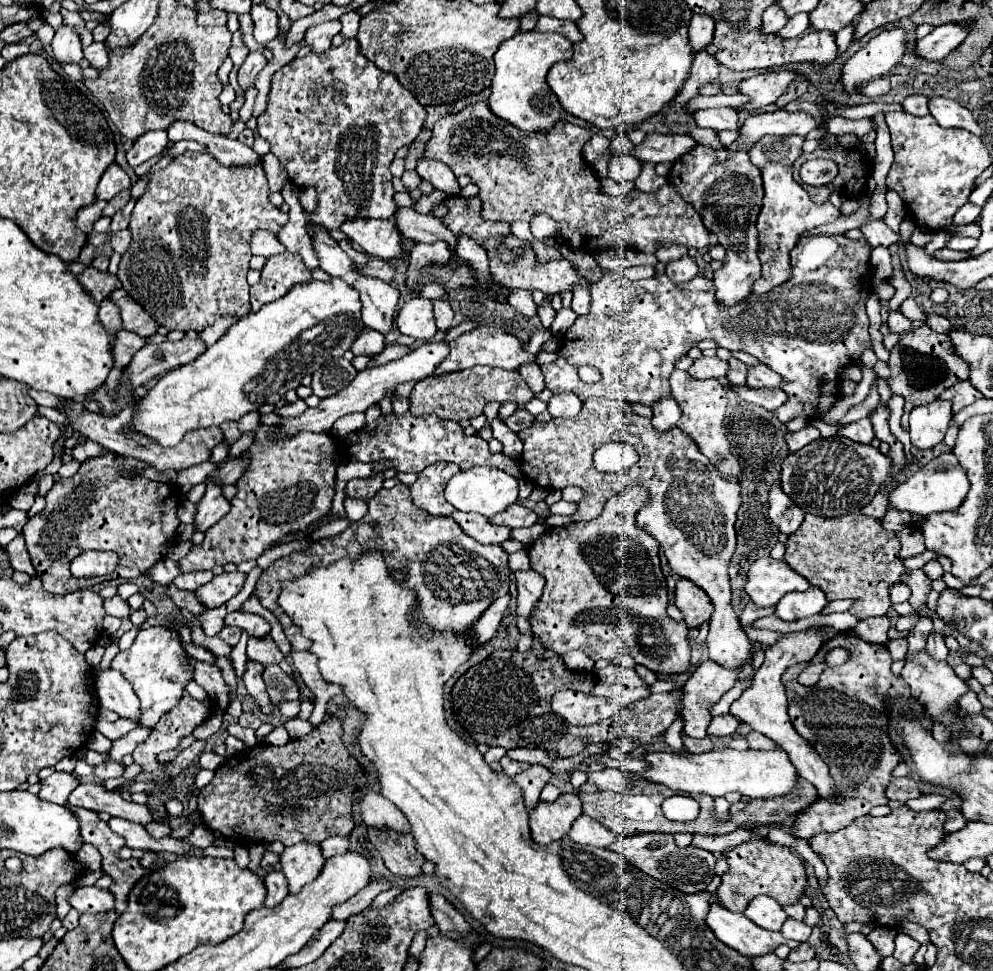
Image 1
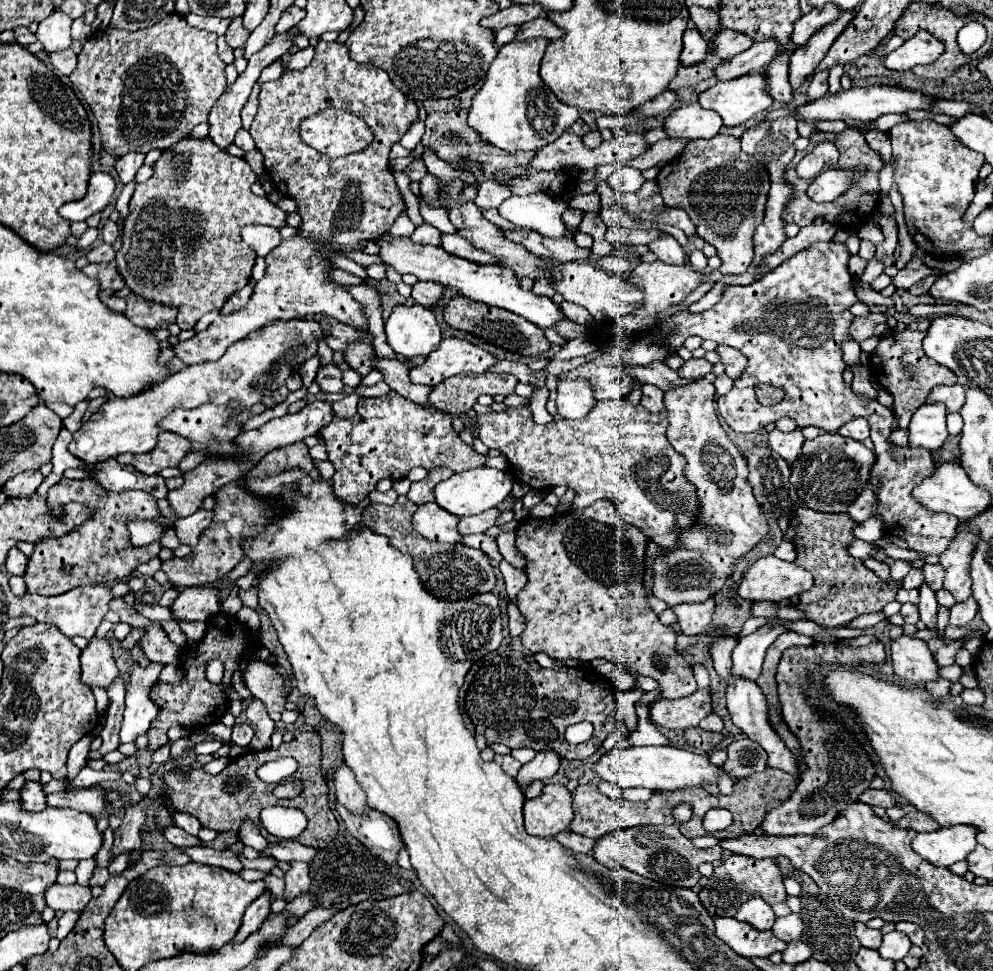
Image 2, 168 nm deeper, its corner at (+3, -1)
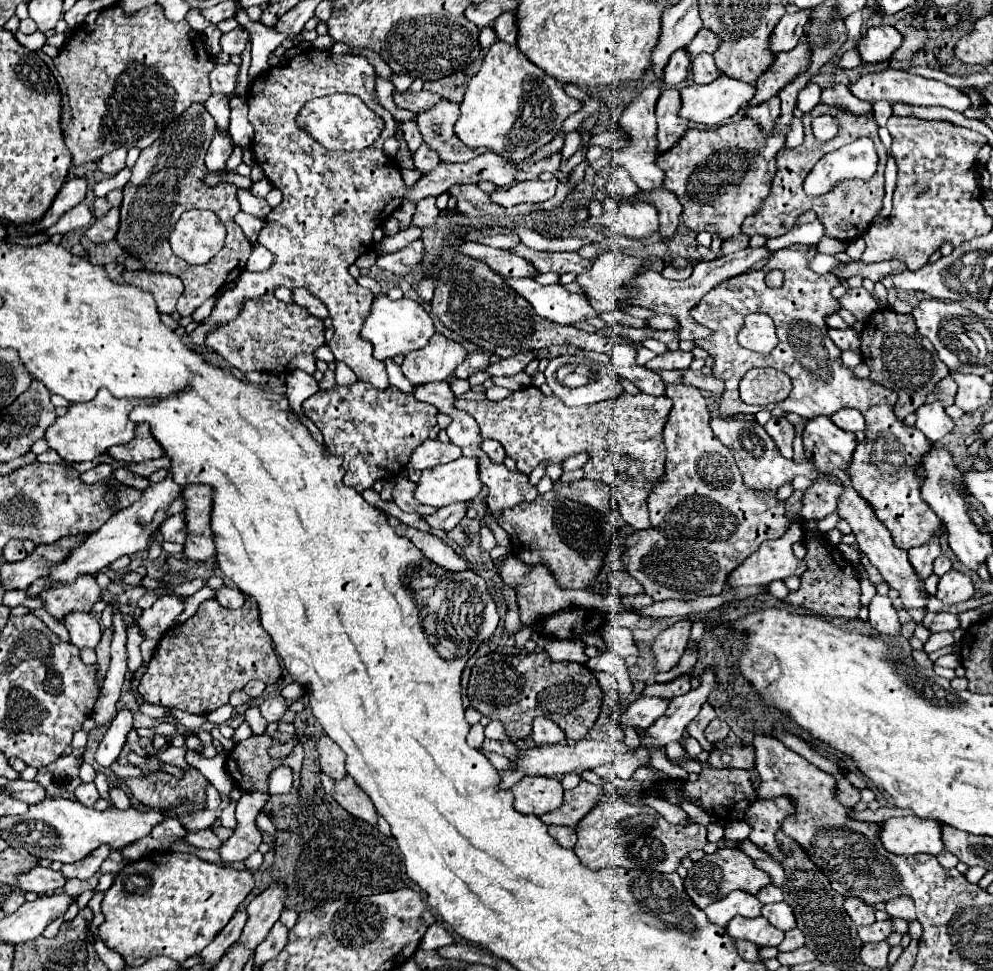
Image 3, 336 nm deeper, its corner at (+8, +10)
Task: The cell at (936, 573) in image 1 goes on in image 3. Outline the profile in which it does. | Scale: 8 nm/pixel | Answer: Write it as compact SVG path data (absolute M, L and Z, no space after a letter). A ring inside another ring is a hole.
M940 555L940 557L934 559L934 573L936 573L938 577L942 577L944 573L948 573L952 567L954 567L954 565L952 565L952 561L950 561L946 555Z

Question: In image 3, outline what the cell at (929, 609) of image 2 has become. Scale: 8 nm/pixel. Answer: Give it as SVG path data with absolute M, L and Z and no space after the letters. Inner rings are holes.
M934 535L926 545L922 547L914 547L908 551L908 559L914 565L914 569L918 571L918 575L922 579L928 579L932 575L932 561L942 553L940 549L940 539Z

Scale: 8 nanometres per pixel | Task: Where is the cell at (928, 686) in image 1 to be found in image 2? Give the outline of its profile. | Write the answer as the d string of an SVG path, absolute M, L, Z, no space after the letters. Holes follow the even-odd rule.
M899 636L891 642L891 660L895 676L909 686L939 680L939 664L923 640Z

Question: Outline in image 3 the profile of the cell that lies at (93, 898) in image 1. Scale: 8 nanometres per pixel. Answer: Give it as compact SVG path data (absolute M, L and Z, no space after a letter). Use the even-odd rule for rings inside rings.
M34 867L22 875L18 875L18 887L24 891L34 891L38 895L50 895L64 891L66 877L60 871L52 871L46 867Z

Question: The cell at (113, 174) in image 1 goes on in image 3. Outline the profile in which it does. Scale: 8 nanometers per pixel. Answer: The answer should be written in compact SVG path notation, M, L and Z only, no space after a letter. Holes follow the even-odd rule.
M70 179L62 185L62 189L58 191L58 195L54 197L50 209L44 213L42 221L34 221L34 225L18 225L16 229L22 231L22 233L28 233L28 235L34 235L42 229L48 229L50 225L54 225L66 211L70 211L72 207L76 207L78 203L84 201L86 197L86 179Z

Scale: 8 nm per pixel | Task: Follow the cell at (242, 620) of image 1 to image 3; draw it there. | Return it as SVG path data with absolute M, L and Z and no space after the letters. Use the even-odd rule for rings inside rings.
M228 585L216 589L216 597L214 599L226 609L240 609L244 605L244 601L246 601L246 597L244 597L244 593L240 589L228 587Z

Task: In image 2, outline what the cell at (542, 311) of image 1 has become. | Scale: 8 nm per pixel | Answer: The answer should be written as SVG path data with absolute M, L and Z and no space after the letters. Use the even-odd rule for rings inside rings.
M543 276L534 282L532 291L537 296L547 296L547 298L553 298L553 294L556 294L555 290L551 290L551 284L549 284L549 276Z

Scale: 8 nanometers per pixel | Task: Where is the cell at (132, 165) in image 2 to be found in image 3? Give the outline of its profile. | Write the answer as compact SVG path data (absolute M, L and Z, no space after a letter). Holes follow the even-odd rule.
M116 149L114 153L108 153L98 161L98 169L104 175L116 175L120 169L124 169L124 161L126 161L126 149Z

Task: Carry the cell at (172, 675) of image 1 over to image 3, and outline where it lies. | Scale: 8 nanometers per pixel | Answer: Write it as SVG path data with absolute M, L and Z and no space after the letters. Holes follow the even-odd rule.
M120 709L116 719L110 723L110 727L108 727L98 751L96 751L96 763L100 767L106 769L118 759L118 755L124 749L126 735L130 729L132 729L132 713L128 709Z

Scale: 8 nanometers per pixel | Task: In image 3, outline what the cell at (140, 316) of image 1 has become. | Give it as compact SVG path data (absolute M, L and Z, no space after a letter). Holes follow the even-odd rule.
M146 269L124 271L124 281L152 293L156 297L160 313L172 313L176 309L178 297L184 291L182 281L170 273L148 273Z

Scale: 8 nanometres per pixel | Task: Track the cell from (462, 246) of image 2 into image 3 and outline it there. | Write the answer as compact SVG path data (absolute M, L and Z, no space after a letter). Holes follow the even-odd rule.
M462 243L460 251L474 259L486 261L498 275L504 275L504 277L534 279L538 275L538 271L526 259L516 257L506 249L494 249L482 243Z

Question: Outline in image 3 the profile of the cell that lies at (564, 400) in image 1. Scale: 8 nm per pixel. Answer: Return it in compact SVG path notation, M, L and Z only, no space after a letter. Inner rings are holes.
M558 355L558 357L552 357L548 367L546 367L546 371L544 371L544 375L546 375L546 383L552 387L554 395L558 395L570 407L614 399L620 393L624 393L620 379L612 373L610 367L606 367L602 363L596 363L596 361L590 361L586 357L578 357L578 355ZM568 363L586 365L592 371L588 375L588 385L566 387L558 379L558 369L568 365Z

